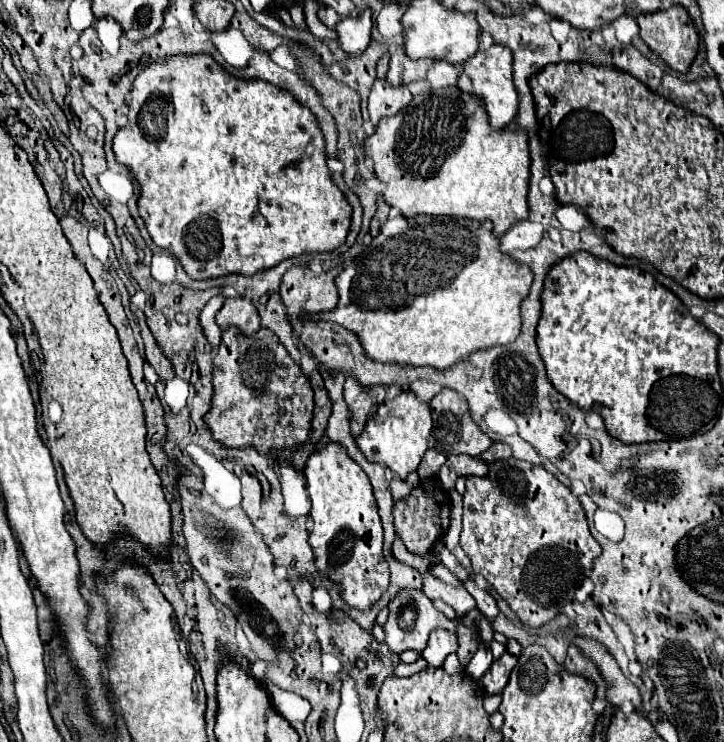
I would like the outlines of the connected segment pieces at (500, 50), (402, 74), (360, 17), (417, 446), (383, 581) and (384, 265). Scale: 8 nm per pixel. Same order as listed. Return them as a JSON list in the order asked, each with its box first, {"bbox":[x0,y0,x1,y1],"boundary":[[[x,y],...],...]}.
[{"bbox":[458,45,518,127],"boundary":[[[492,45],[488,51],[478,51],[474,57],[470,57],[464,67],[462,75],[458,79],[458,87],[462,91],[470,91],[474,95],[480,95],[484,99],[486,113],[490,117],[492,127],[506,127],[510,121],[514,121],[518,113],[518,93],[512,81],[512,51],[502,45]]]},{"bbox":[386,47,434,85],"boundary":[[[400,47],[390,59],[390,71],[388,71],[386,79],[392,85],[426,79],[426,71],[432,63],[434,63],[432,59],[406,59],[406,51],[404,51],[404,47]]]},{"bbox":[336,9,372,55],"boundary":[[[364,9],[356,17],[346,17],[336,25],[338,31],[338,41],[340,47],[346,53],[360,55],[368,43],[370,43],[370,33],[372,33],[372,11]]]},{"bbox":[356,389,432,479],"boundary":[[[408,389],[408,391],[402,391],[398,397],[384,401],[378,407],[376,415],[366,423],[362,435],[358,435],[356,443],[368,461],[390,467],[398,477],[404,479],[410,471],[418,469],[418,465],[428,449],[430,431],[432,431],[430,405],[418,401],[418,397]]]},{"bbox":[304,441,390,609],"boundary":[[[328,441],[322,449],[314,449],[310,453],[304,467],[304,475],[306,475],[308,493],[312,499],[310,517],[314,525],[310,531],[310,545],[316,555],[316,567],[322,573],[322,577],[334,579],[342,585],[342,595],[348,605],[356,609],[368,609],[386,591],[388,579],[390,579],[388,563],[382,555],[382,523],[378,517],[378,507],[376,507],[370,479],[362,471],[362,467],[346,455],[346,449],[334,441]]]},{"bbox":[314,213,534,369],"boundary":[[[402,213],[388,219],[378,237],[372,239],[372,245],[368,249],[364,249],[338,277],[336,277],[336,287],[340,293],[340,301],[338,307],[330,313],[322,313],[316,315],[314,319],[328,319],[334,323],[340,323],[342,327],[354,331],[360,341],[362,347],[366,351],[366,355],[374,361],[380,363],[400,363],[400,365],[414,365],[414,367],[422,367],[422,365],[430,365],[434,369],[448,369],[452,367],[458,359],[478,351],[478,349],[488,349],[494,345],[508,345],[518,337],[518,331],[522,327],[520,321],[520,303],[522,299],[528,295],[530,291],[530,283],[534,279],[532,269],[526,269],[522,263],[514,261],[510,255],[502,253],[500,249],[500,239],[492,233],[492,223],[490,221],[474,221],[474,219],[434,219],[434,215],[416,215],[414,219],[406,219]]]}]

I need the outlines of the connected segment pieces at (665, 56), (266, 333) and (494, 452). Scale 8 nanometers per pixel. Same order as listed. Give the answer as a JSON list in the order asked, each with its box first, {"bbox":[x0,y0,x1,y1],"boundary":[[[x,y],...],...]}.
[{"bbox":[638,5,698,73],"boundary":[[[672,5],[670,9],[660,9],[656,13],[642,13],[638,15],[638,25],[640,25],[640,37],[644,43],[656,51],[662,61],[668,63],[678,73],[686,73],[698,53],[698,31],[688,15],[688,11],[682,5]]]},{"bbox":[204,327,314,453],"boundary":[[[228,327],[214,355],[212,383],[212,409],[204,421],[224,447],[244,449],[254,445],[260,453],[268,453],[272,449],[298,447],[308,439],[314,409],[312,387],[300,365],[290,359],[270,329],[260,327],[254,335],[242,335],[236,327]]]},{"bbox":[480,441,512,463],"boundary":[[[494,441],[492,447],[486,449],[480,457],[482,457],[486,463],[494,463],[494,461],[498,461],[498,459],[508,459],[510,455],[512,455],[510,445],[506,445],[506,443],[502,443],[502,441]]]}]

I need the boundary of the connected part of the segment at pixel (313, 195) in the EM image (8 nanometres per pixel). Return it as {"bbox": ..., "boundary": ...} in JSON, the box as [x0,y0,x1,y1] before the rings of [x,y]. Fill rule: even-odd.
{"bbox":[114,53,352,279],"boundary":[[[196,53],[196,55],[170,55],[162,61],[154,61],[148,65],[136,79],[132,89],[132,101],[128,107],[128,121],[114,135],[114,153],[118,163],[132,169],[132,177],[142,183],[142,197],[138,199],[140,215],[154,239],[154,243],[174,257],[180,259],[184,271],[192,279],[210,279],[228,273],[254,275],[260,269],[270,269],[288,257],[296,257],[300,253],[318,253],[332,251],[346,241],[352,207],[346,201],[344,193],[332,181],[332,175],[326,167],[326,145],[322,139],[322,129],[318,127],[318,119],[308,107],[302,107],[290,91],[278,91],[278,87],[270,87],[270,83],[262,83],[262,79],[238,79],[232,77],[212,55]]]}

